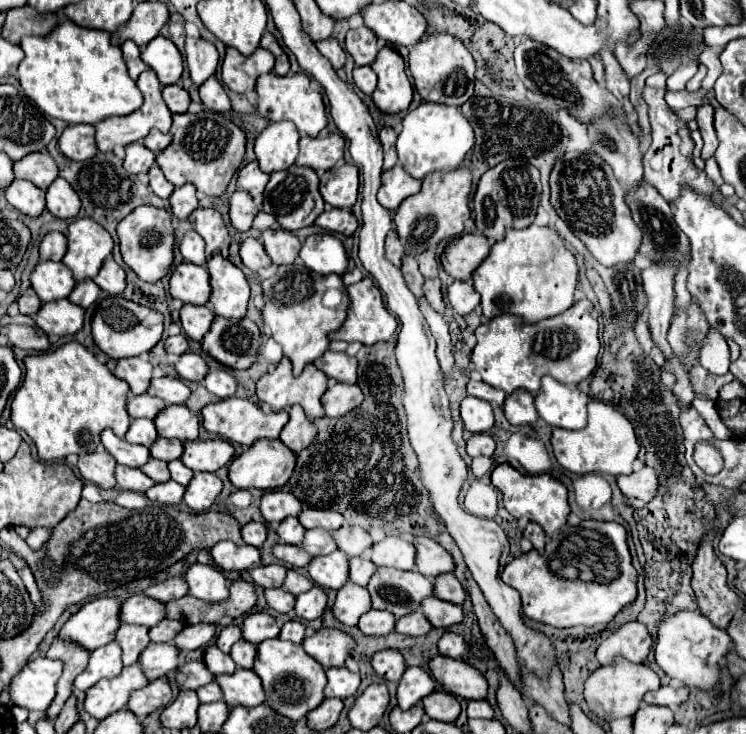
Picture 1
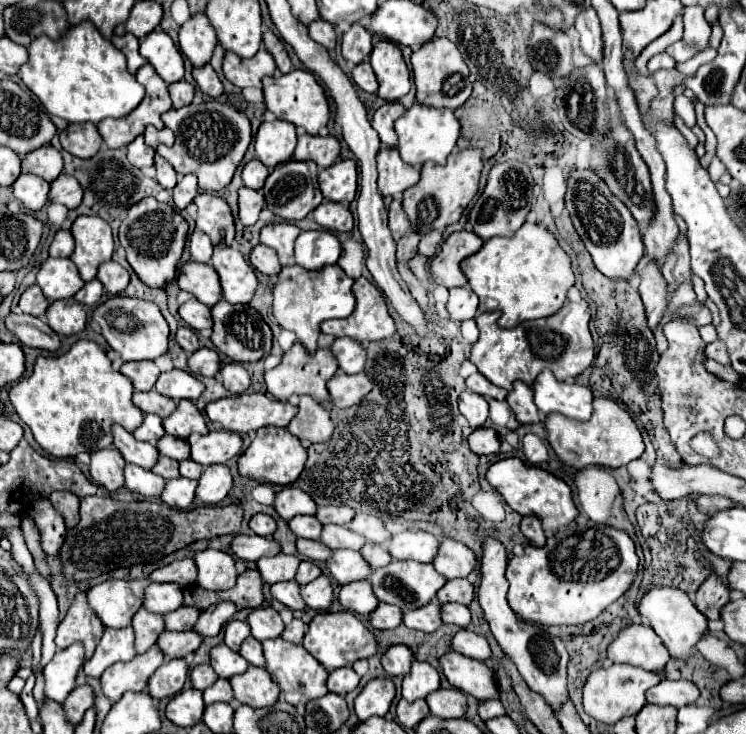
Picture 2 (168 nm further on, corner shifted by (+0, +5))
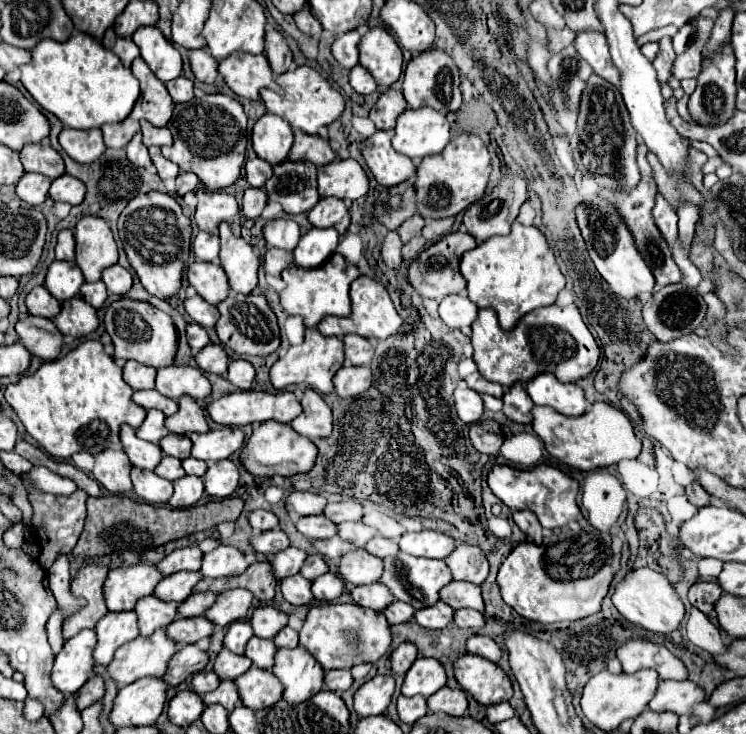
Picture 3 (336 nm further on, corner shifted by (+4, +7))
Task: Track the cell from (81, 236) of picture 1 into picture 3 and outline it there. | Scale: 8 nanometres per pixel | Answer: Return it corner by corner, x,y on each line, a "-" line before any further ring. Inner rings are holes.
83,217
77,221
75,225
75,263
79,265
79,269
83,271
85,281
99,281
101,279
101,271
105,267
111,267
117,263
117,243
113,239
111,229
105,225
105,221
101,221
101,217

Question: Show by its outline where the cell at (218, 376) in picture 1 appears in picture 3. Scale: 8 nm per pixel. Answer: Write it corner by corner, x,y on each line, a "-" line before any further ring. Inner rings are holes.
237,359
237,361
231,361
229,363
229,369
227,369
227,379
241,391
247,391
251,389
253,385
253,379
255,379
255,369
249,361
243,361
243,359

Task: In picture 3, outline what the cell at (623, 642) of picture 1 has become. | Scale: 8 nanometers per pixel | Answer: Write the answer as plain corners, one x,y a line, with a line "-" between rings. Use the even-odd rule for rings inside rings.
629,639
617,649
617,659
625,673
635,673
639,669
655,669
661,679
687,679
685,665
661,643
651,643
647,639

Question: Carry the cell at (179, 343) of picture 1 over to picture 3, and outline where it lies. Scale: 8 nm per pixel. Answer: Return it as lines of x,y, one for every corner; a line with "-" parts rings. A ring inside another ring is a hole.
189,323
187,325
187,343
191,347
191,353
199,353
201,347
205,347
209,343
209,337
205,333
205,329
201,329
201,325
195,325
195,323

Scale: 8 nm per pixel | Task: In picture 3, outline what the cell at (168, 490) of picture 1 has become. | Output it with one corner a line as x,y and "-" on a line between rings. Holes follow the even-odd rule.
181,477
173,481
173,497
167,501
175,509
193,507
203,495
203,479
199,477

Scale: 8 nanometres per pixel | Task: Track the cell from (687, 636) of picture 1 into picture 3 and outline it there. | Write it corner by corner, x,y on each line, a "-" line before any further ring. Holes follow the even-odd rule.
635,569
631,571
615,589
613,593
613,605
617,607
617,611
631,623
641,625
647,631
653,633
673,633
679,629
683,617
685,617
685,605
681,603
675,587
671,585
671,581
653,571
653,569

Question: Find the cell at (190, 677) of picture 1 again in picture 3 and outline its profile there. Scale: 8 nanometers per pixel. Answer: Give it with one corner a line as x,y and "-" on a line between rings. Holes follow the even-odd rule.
199,671
197,675
193,675
193,691
205,695
207,691
215,691
219,681
221,679
213,671

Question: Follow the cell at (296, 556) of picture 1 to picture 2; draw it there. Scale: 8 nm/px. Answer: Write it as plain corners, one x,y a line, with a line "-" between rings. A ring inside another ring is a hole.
299,539
297,541
297,549
303,557
311,559
311,561
327,561
333,555
333,549
325,547
321,541
309,541
309,539

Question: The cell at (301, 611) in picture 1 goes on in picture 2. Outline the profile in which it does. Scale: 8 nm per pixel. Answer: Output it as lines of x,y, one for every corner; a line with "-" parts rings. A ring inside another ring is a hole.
321,575
315,581
303,585
301,587
301,595
303,595
307,607
317,609
317,611
329,609
329,605
333,603
333,587
331,587
329,577

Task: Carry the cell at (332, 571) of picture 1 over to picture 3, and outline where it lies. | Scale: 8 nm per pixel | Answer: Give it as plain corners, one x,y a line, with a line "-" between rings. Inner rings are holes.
365,549
349,551
339,561
339,575
351,585
375,583
383,573
383,561
369,555

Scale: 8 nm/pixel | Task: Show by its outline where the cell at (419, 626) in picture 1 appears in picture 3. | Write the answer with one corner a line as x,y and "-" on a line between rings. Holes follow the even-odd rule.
437,601
431,607
415,611
413,619
425,629
443,629
453,621
453,609
443,601

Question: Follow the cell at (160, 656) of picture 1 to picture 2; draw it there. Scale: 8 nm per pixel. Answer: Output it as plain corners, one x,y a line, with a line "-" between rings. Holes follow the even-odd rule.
163,631
159,635
157,645
161,647
161,651
165,653
167,659
175,659
175,657
187,657
193,651
199,649
203,637
197,635
195,631

